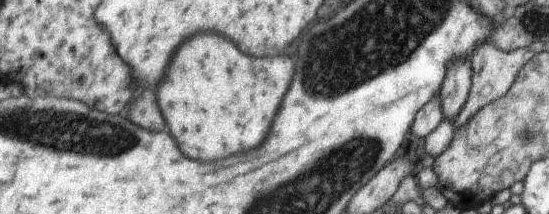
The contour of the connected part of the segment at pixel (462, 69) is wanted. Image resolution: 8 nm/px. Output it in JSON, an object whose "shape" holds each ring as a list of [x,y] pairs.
{"shape":[[[454,60],[447,67],[447,72],[439,91],[444,120],[454,120],[462,111],[469,97],[471,88],[471,62]]]}

